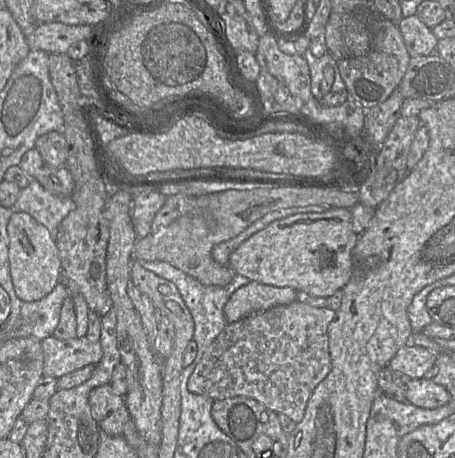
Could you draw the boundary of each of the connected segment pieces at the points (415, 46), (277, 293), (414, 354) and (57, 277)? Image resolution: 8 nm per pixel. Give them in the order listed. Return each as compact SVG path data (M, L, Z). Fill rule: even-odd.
M416 14L402 18L398 27L411 57L438 55L435 53L438 39Z
M250 281L232 293L223 313L228 324L239 321L252 313L278 305L286 305L297 299L297 290L292 287L276 287Z
M408 343L402 346L387 365L391 370L400 372L406 379L420 379L435 365L436 354L427 348Z
M25 212L12 214L7 232L10 273L16 294L25 302L40 300L61 280L61 261L55 239L44 225Z

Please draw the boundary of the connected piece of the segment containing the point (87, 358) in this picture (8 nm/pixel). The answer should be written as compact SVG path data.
M49 336L41 340L41 347L43 376L56 379L86 365L96 365L103 355L100 341L92 342L86 336L65 340Z

